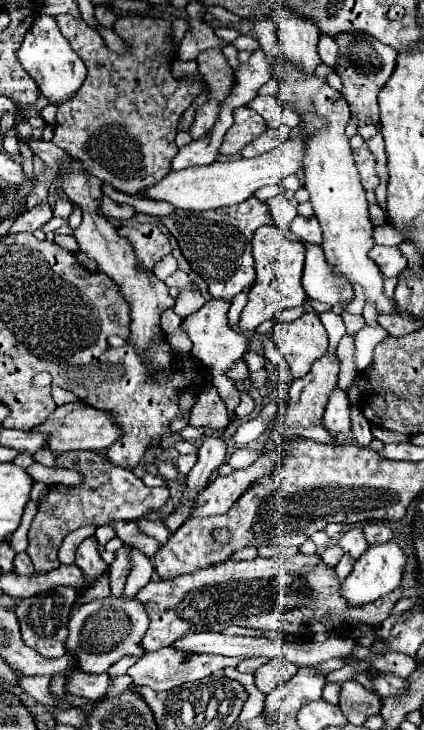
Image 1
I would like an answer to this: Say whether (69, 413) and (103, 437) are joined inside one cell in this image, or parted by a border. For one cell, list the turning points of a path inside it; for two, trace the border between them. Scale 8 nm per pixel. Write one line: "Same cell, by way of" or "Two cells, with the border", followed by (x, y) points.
Same cell, by way of (82, 433)

